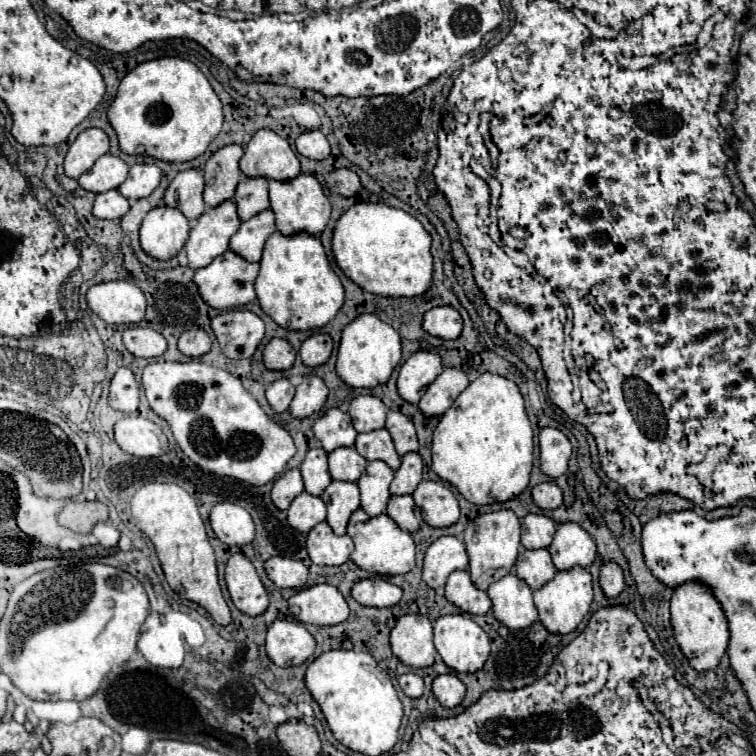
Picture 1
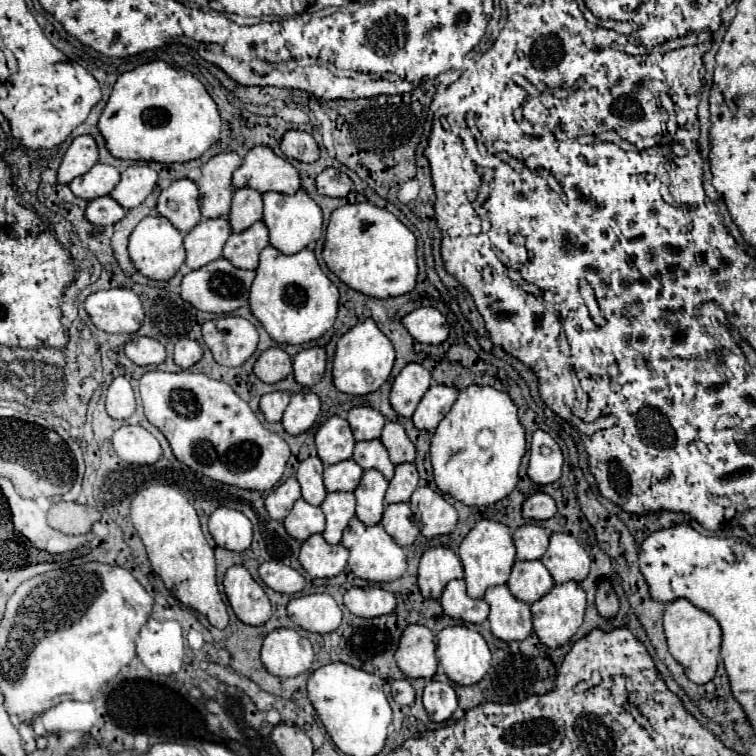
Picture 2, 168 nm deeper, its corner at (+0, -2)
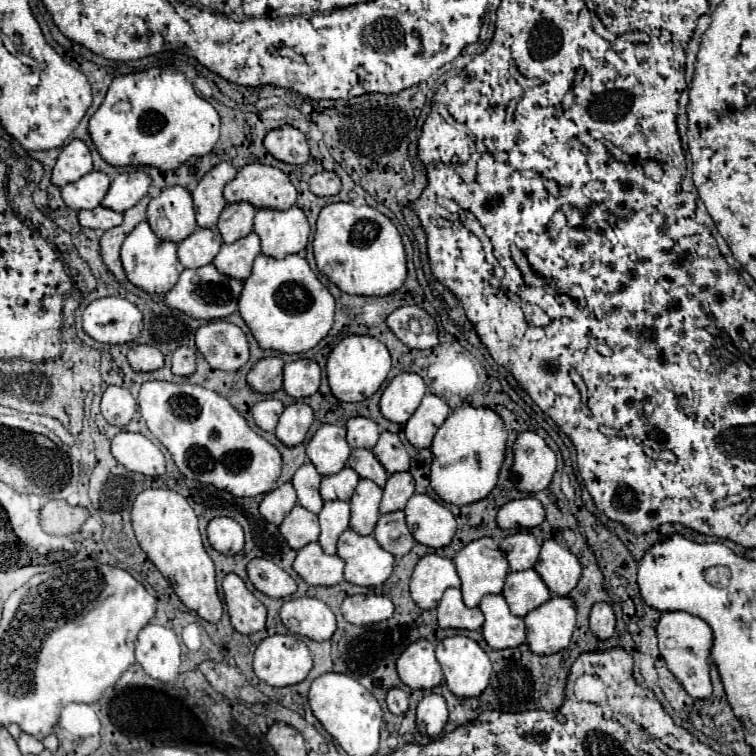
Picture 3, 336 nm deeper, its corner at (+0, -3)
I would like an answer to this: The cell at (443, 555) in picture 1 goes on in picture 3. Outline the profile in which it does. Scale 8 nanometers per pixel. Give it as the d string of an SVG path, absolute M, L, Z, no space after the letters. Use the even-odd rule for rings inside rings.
M426 554L424 558L418 560L410 578L410 592L420 608L424 610L436 608L444 590L450 586L454 588L460 586L456 566L450 558Z

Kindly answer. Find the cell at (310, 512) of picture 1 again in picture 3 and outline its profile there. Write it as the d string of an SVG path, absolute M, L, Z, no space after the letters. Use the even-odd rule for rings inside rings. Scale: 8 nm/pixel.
M296 504L280 524L280 534L286 538L290 548L300 550L306 544L318 540L320 536L318 516L314 512L308 512L304 506Z

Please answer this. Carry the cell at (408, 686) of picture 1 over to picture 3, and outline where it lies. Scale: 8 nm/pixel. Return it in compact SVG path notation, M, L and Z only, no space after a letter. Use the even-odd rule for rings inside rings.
M392 688L386 696L386 704L392 714L404 714L408 710L408 696L400 688Z

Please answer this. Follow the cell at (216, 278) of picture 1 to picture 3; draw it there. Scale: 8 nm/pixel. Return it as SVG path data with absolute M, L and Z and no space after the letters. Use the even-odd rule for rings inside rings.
M208 264L204 268L184 270L180 274L180 280L176 282L176 286L166 294L164 302L172 308L186 312L192 318L218 320L218 318L224 318L224 316L238 310L238 300L240 300L242 288L244 288L244 280L236 280L232 276L226 276L226 274L218 272L214 264Z

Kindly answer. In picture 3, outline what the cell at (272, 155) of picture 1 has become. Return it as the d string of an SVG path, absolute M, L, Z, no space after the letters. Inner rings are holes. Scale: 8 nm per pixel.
M250 162L224 186L224 198L228 204L248 200L256 208L286 210L296 204L298 196L294 184L280 168Z

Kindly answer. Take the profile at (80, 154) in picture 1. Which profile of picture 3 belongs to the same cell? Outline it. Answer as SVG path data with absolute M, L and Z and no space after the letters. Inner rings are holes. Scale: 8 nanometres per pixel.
M70 140L58 156L58 162L52 170L52 182L58 188L64 188L70 182L76 182L92 170L90 148L82 140Z

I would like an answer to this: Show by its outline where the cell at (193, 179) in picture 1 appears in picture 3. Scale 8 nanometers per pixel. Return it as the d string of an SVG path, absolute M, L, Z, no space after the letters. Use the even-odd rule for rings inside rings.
M184 186L162 190L162 194L148 204L148 222L162 240L184 240L196 230L192 194Z

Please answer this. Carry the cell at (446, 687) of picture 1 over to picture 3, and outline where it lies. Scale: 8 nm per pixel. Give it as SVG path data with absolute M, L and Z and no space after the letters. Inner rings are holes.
M426 694L420 704L418 704L418 714L416 714L416 726L420 734L428 736L438 736L448 720L448 706L444 696L440 694Z

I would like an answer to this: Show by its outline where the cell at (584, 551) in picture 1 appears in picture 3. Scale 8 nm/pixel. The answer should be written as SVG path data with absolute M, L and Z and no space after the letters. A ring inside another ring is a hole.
M544 540L534 570L542 576L554 596L568 596L582 576L580 560L556 540Z

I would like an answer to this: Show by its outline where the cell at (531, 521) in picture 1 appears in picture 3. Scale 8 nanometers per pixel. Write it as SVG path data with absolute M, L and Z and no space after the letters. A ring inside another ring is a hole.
M518 532L500 542L500 548L508 554L510 570L532 568L540 556L540 542L532 532Z

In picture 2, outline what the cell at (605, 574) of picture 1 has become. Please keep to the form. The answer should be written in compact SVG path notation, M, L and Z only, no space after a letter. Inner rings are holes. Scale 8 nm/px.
M608 581L602 583L596 593L596 609L598 609L598 615L604 619L610 619L618 613L618 597Z

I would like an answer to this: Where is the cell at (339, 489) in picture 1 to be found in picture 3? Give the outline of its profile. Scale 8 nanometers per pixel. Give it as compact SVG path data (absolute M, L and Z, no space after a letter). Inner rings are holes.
M330 500L324 502L324 508L318 514L320 518L320 546L326 554L336 554L336 542L340 534L348 528L350 522L350 504L344 500Z

